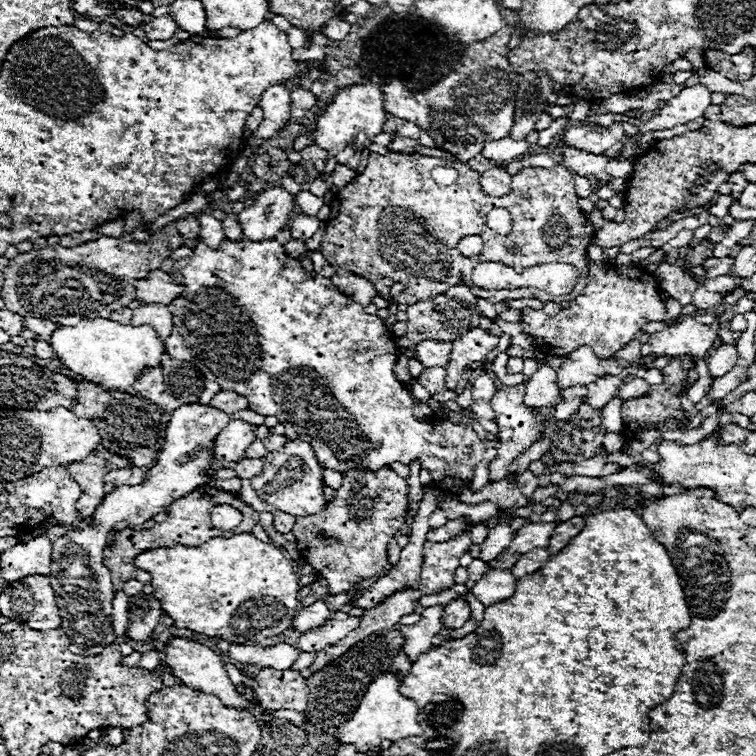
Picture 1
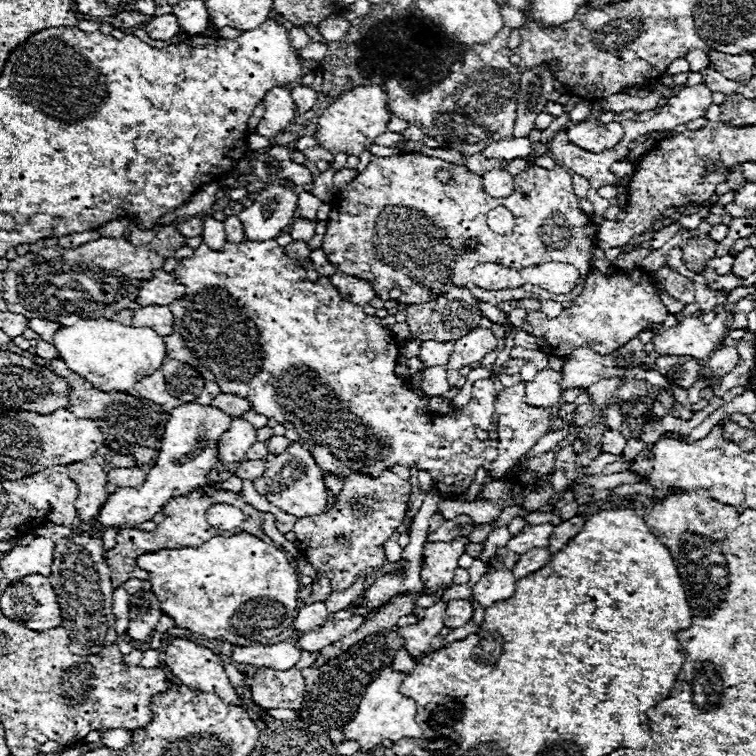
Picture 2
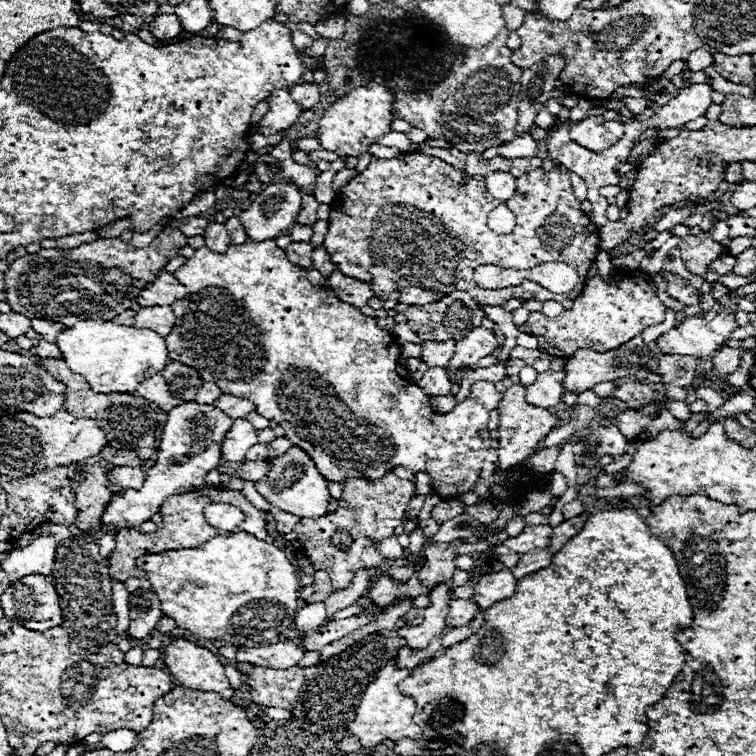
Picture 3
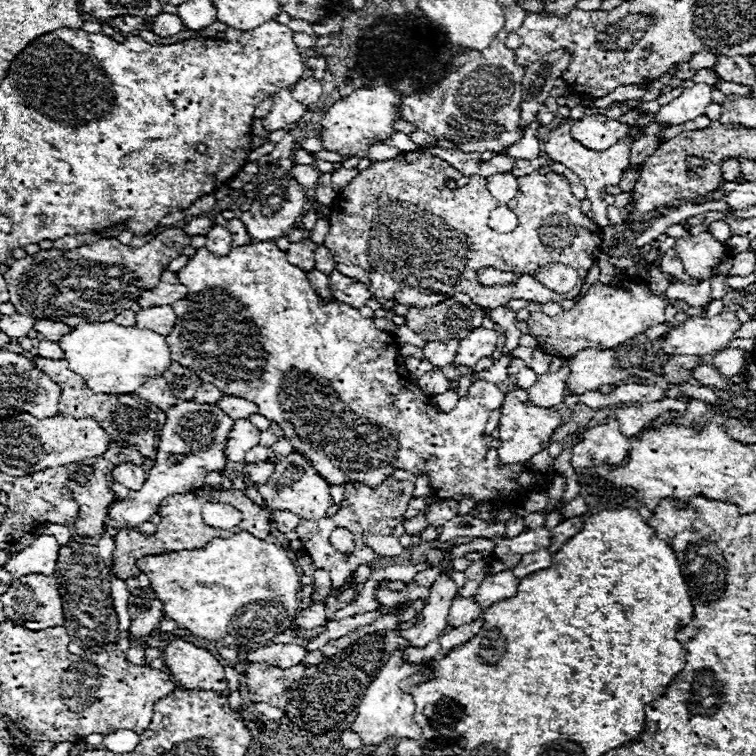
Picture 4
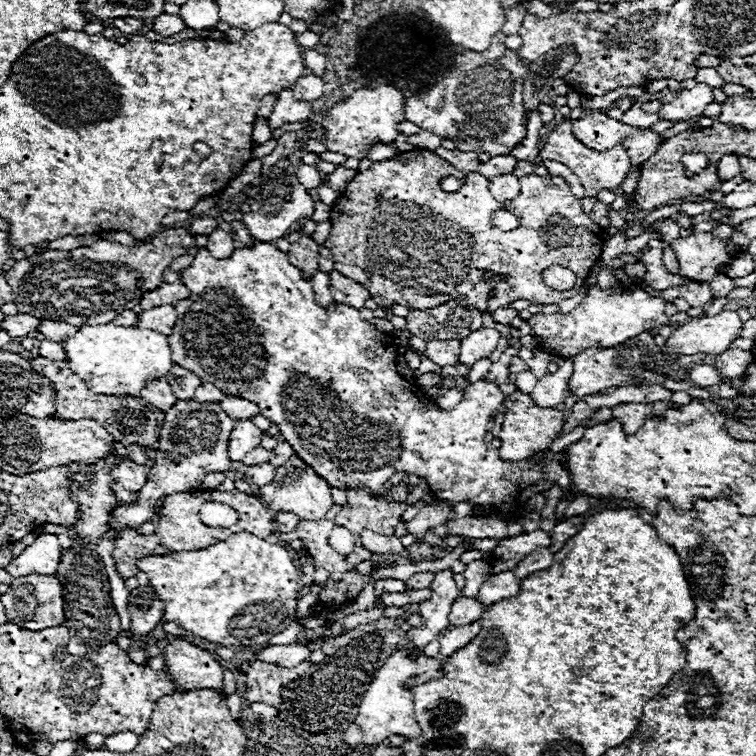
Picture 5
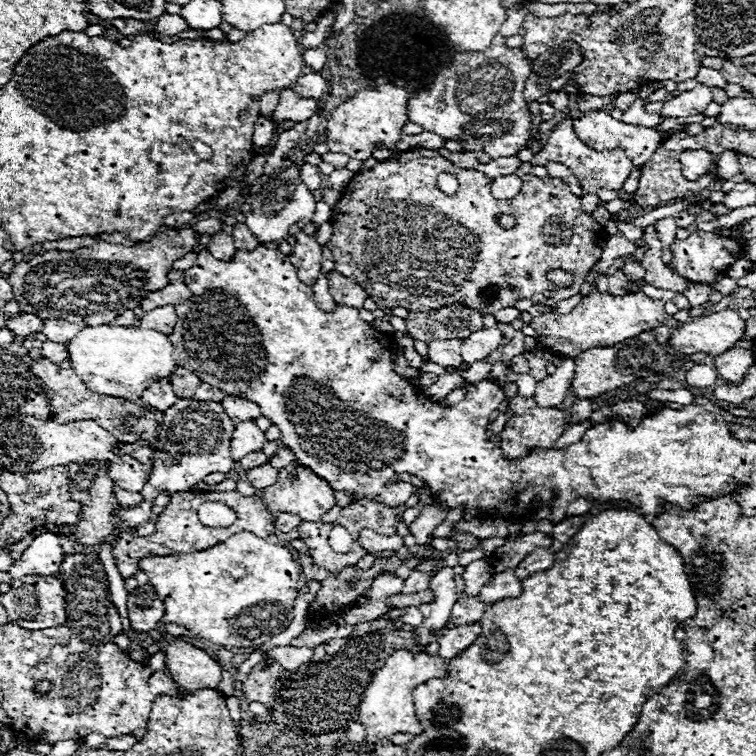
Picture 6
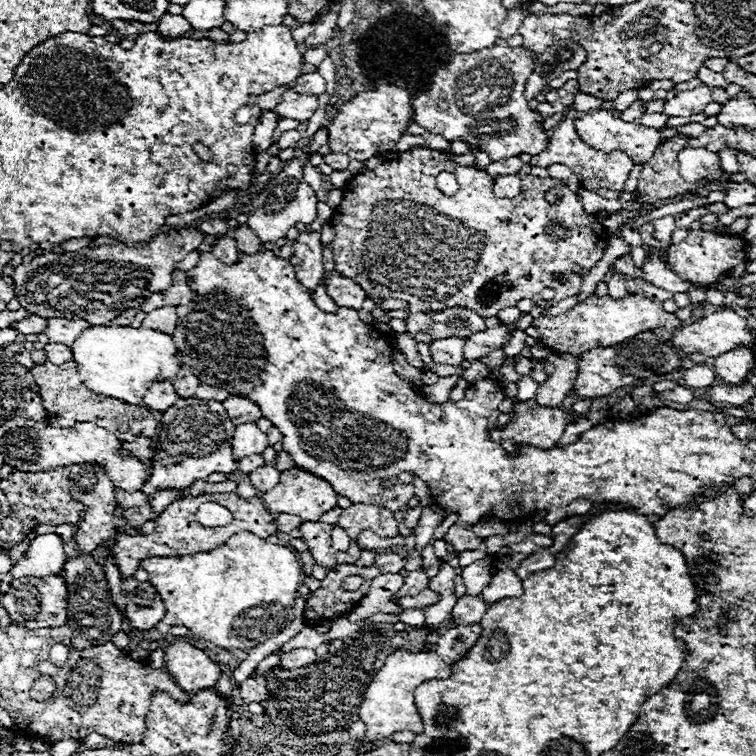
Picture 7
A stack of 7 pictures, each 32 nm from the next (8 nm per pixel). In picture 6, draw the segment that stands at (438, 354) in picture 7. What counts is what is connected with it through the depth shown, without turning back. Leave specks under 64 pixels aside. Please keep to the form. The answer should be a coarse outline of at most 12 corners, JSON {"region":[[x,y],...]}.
{"region":[[460,338],[434,340],[428,356],[434,364],[462,366]]}

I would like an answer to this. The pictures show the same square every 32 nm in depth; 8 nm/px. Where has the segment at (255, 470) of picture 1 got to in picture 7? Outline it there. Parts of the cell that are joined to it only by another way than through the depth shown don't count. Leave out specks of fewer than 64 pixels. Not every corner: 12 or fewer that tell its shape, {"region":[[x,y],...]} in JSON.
{"region":[[262,466],[248,474],[250,484],[258,492],[268,492],[278,484],[280,472]]}

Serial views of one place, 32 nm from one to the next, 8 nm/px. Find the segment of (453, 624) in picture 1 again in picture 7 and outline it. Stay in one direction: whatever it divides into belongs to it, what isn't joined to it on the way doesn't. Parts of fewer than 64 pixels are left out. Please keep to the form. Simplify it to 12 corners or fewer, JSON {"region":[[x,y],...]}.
{"region":[[464,596],[452,610],[456,624],[480,624],[488,604]]}

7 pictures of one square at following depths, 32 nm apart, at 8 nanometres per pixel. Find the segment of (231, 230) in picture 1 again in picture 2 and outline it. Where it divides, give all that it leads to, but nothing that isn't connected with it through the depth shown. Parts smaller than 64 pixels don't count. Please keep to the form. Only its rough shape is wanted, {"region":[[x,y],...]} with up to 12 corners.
{"region":[[236,216],[224,220],[230,242],[246,240],[242,222]]}

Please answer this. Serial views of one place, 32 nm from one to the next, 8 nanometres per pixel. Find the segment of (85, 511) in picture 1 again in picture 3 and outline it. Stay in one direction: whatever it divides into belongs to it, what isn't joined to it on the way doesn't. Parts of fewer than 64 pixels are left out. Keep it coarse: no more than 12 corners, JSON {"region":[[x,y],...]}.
{"region":[[133,449],[104,452],[68,466],[76,528],[98,534],[112,498],[108,472],[140,466]]}

